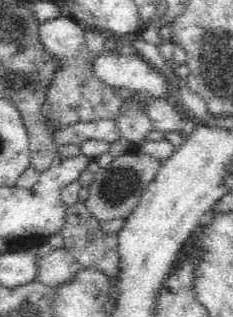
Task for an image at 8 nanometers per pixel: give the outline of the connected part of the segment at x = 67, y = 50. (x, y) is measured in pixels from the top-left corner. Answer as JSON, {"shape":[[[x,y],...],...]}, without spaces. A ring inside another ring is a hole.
{"shape":[[[60,16],[58,19],[41,24],[40,29],[40,42],[42,46],[46,48],[48,54],[52,54],[54,58],[58,58],[58,62],[64,66],[62,71],[56,71],[56,77],[54,77],[54,83],[48,87],[48,97],[42,112],[46,122],[52,126],[52,128],[64,128],[65,126],[91,123],[102,119],[114,120],[121,111],[121,108],[125,105],[125,102],[132,102],[140,108],[145,108],[149,103],[149,99],[143,95],[136,95],[136,97],[130,97],[126,100],[124,97],[119,97],[112,93],[112,87],[100,82],[93,73],[91,73],[90,63],[87,51],[87,39],[85,39],[86,27],[82,26],[79,22],[75,21],[71,17]]]}

